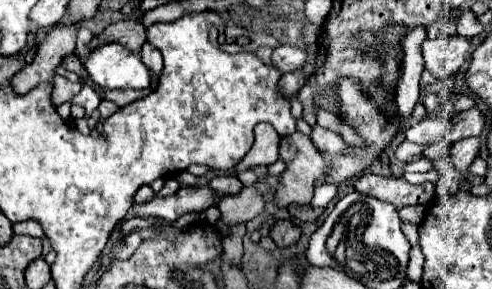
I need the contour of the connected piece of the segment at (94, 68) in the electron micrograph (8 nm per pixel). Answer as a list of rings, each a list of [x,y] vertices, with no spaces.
[[[117,42],[93,50],[83,60],[83,66],[91,80],[101,88],[143,90],[151,84],[149,70],[143,66],[139,56]]]

